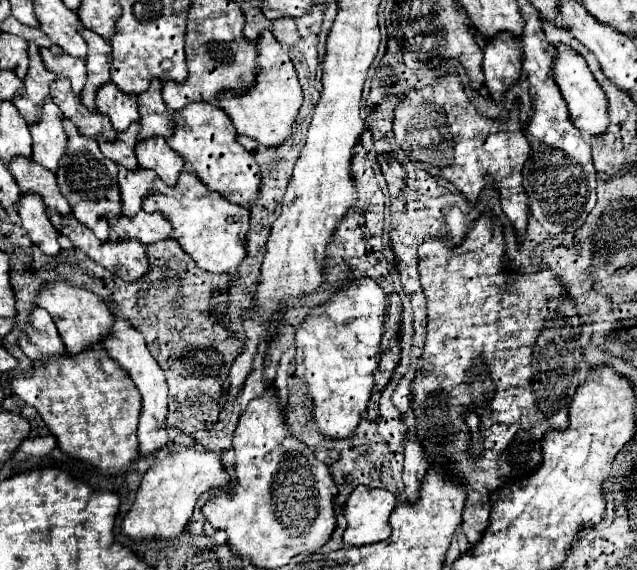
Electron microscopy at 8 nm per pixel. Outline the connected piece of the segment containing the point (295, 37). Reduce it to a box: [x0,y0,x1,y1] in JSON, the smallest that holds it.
[272,17,300,46]

